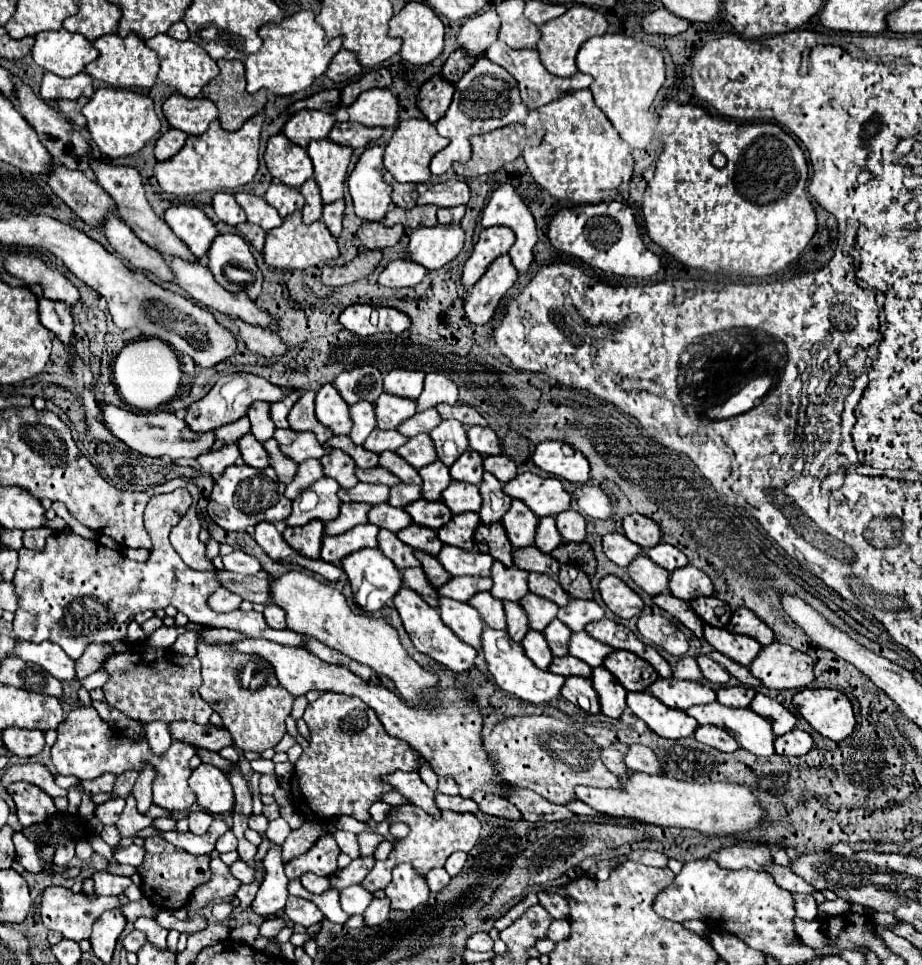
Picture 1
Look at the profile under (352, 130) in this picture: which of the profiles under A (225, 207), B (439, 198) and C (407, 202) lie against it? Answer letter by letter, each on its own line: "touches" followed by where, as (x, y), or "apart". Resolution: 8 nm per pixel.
A: apart
B: apart
C: apart

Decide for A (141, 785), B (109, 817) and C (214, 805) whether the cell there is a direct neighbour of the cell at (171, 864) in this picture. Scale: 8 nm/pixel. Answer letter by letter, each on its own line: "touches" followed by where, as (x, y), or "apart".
A: apart
B: apart
C: apart

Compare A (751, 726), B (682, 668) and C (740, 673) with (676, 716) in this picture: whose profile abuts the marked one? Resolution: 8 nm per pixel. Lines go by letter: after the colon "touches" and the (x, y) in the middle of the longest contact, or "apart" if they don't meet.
A: touches (692, 717)
B: apart
C: apart

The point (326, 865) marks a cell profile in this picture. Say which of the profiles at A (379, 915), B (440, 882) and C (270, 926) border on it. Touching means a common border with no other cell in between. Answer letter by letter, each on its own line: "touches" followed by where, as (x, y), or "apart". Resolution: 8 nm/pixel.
A: apart
B: apart
C: apart

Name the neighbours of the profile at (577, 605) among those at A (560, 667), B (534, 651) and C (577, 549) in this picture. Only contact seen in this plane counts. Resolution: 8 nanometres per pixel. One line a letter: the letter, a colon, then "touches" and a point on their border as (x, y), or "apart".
A: apart
B: apart
C: apart

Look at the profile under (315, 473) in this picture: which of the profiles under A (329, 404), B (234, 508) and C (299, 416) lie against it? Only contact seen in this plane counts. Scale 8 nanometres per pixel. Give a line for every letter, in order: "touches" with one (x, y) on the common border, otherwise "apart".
A: apart
B: touches (285, 495)
C: apart

